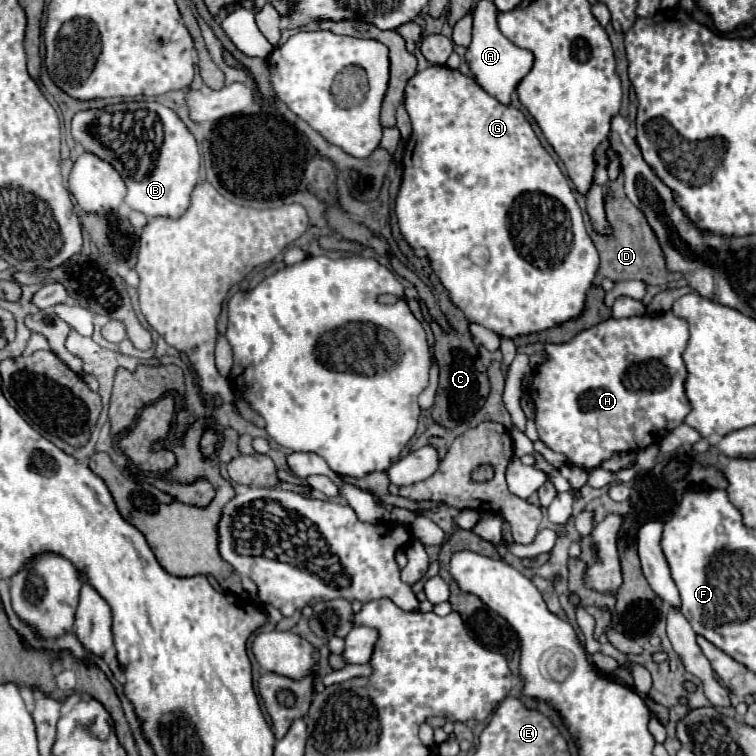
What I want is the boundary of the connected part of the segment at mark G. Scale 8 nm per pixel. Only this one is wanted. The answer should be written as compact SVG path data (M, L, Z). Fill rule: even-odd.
M428 66L426 70L416 72L406 86L404 106L412 120L412 136L406 142L406 150L404 150L404 158L402 158L404 176L402 176L400 192L396 196L398 228L408 246L424 248L428 252L430 266L432 266L434 274L440 278L442 286L448 290L450 302L464 312L468 322L476 322L476 324L496 332L500 338L516 338L516 336L542 332L542 330L548 330L570 318L576 318L584 308L586 292L592 286L592 280L596 276L598 252L596 252L590 236L586 234L582 212L572 194L568 178L560 172L558 164L544 150L544 146L536 138L526 116L512 106L500 104L496 98L492 98L488 92L484 92L470 76L464 76L458 70L450 70L448 66ZM472 246L484 246L486 248L484 256L478 256L476 250L472 250Z

